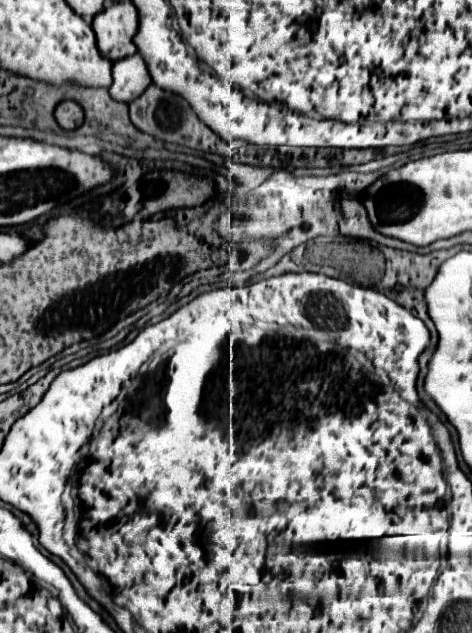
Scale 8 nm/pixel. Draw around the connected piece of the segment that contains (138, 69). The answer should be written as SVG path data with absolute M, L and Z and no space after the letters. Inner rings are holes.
M140 53L118 59L112 67L112 77L114 77L110 85L112 99L124 103L134 101L152 83L152 77Z

